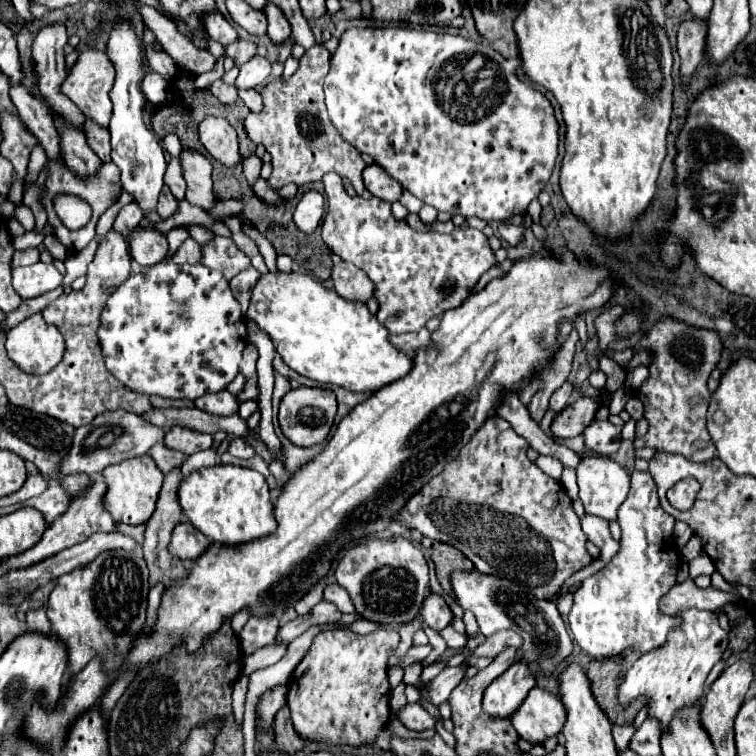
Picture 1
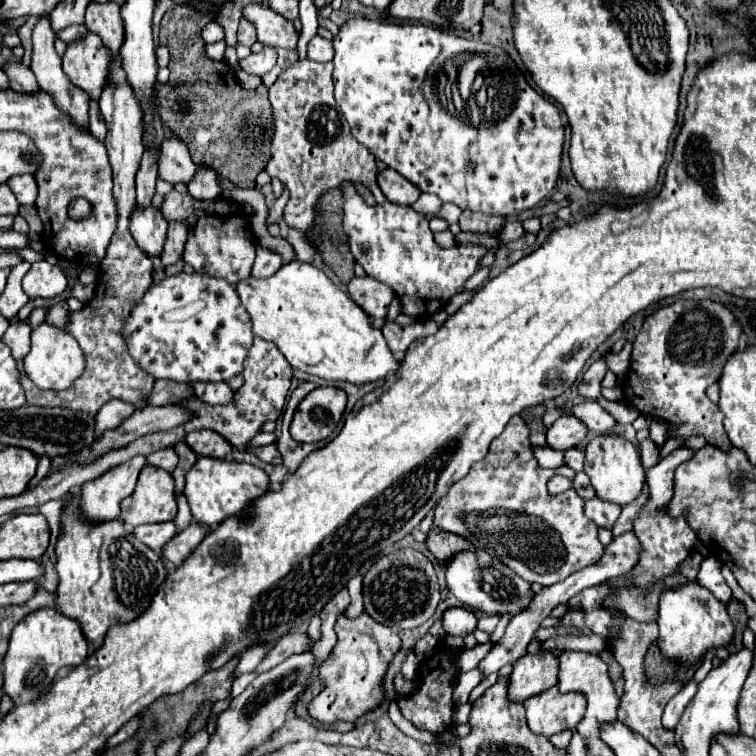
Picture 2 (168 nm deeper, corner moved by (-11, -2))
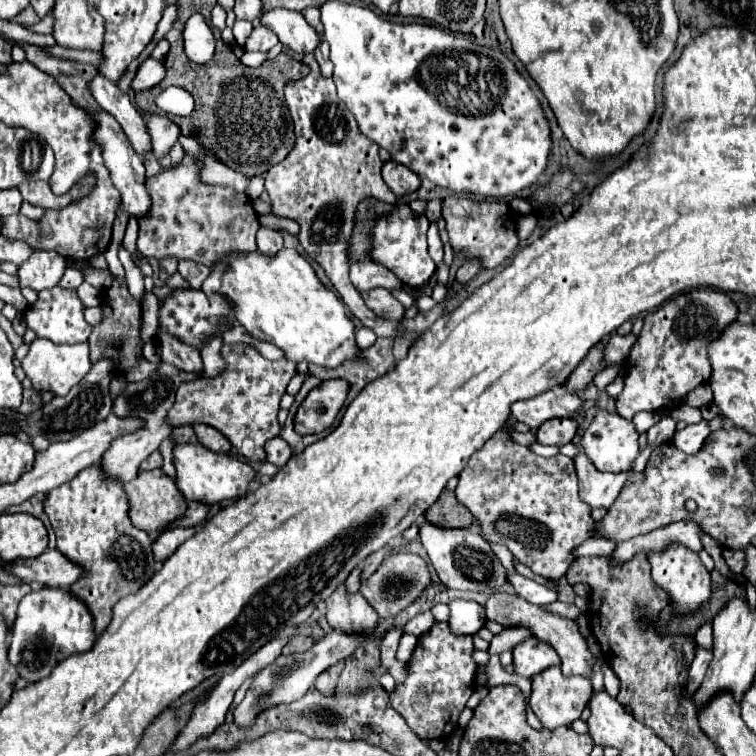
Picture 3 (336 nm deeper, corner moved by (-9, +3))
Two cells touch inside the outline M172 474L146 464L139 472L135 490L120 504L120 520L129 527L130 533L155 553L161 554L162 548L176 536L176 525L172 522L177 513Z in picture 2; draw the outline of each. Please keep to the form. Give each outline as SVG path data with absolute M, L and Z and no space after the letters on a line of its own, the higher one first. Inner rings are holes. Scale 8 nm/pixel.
M146 464L139 472L135 490L120 504L120 520L129 527L172 522L177 513L172 474Z
M170 521L138 525L137 527L130 529L130 533L141 543L147 545L149 549L155 551L155 553L161 554L164 545L176 536L176 525Z

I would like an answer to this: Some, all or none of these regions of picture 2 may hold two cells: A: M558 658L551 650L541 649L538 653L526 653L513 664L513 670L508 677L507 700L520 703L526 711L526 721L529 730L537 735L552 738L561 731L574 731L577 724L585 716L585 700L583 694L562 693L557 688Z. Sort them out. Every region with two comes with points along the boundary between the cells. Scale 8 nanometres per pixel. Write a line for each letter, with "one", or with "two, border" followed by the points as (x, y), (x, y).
A: two, border (555, 686), (530, 696), (522, 704)

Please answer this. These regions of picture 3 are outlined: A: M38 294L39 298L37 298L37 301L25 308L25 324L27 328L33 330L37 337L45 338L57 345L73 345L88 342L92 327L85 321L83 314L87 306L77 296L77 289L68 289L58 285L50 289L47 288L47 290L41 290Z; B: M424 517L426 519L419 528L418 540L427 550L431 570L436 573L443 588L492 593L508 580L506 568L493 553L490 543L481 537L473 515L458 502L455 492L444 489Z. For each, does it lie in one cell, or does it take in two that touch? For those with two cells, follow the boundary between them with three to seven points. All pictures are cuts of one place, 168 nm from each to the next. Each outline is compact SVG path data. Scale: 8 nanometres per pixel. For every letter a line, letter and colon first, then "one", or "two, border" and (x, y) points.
A: one
B: two, border (426, 519), (442, 526), (468, 526), (472, 523), (474, 524)

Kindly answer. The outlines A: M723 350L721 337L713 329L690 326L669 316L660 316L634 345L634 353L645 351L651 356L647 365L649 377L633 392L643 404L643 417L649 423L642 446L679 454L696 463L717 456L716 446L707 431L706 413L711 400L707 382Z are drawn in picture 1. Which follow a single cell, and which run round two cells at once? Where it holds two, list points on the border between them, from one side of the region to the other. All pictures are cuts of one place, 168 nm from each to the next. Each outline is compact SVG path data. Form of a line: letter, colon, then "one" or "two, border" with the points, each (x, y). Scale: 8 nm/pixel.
A: one

